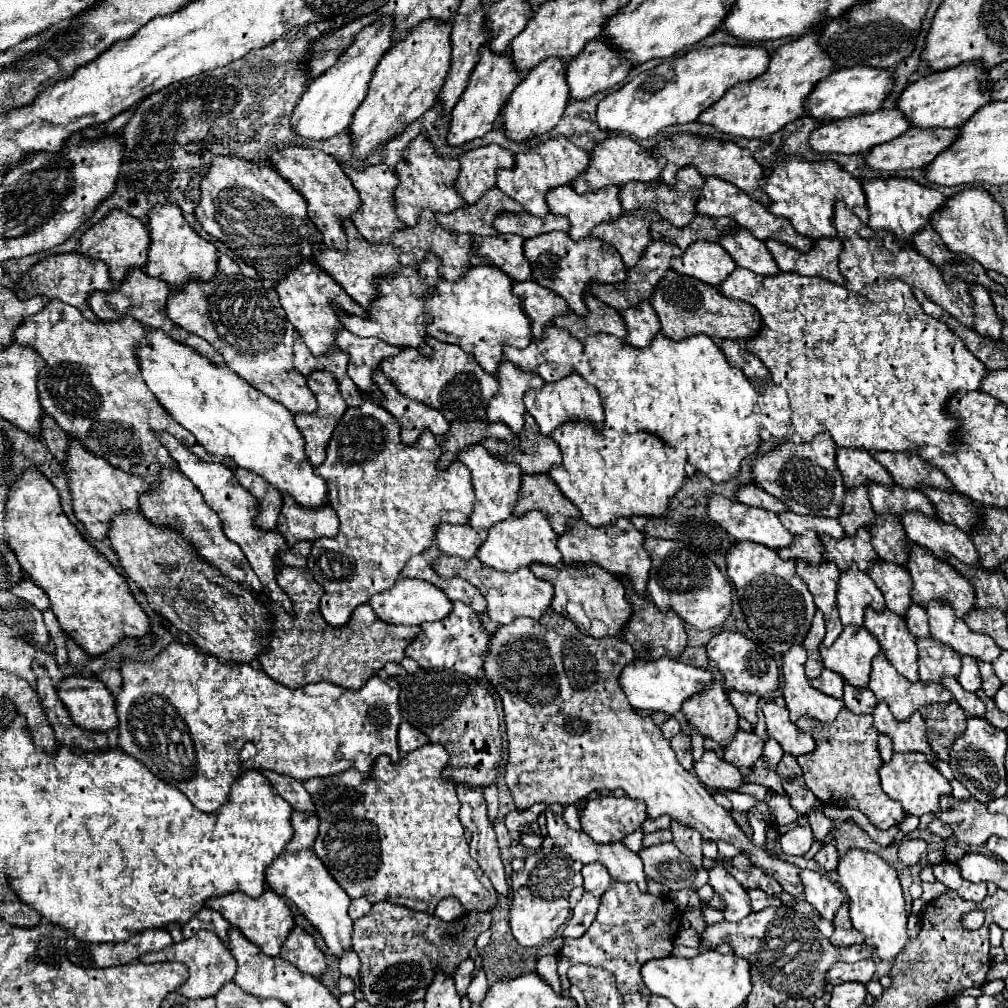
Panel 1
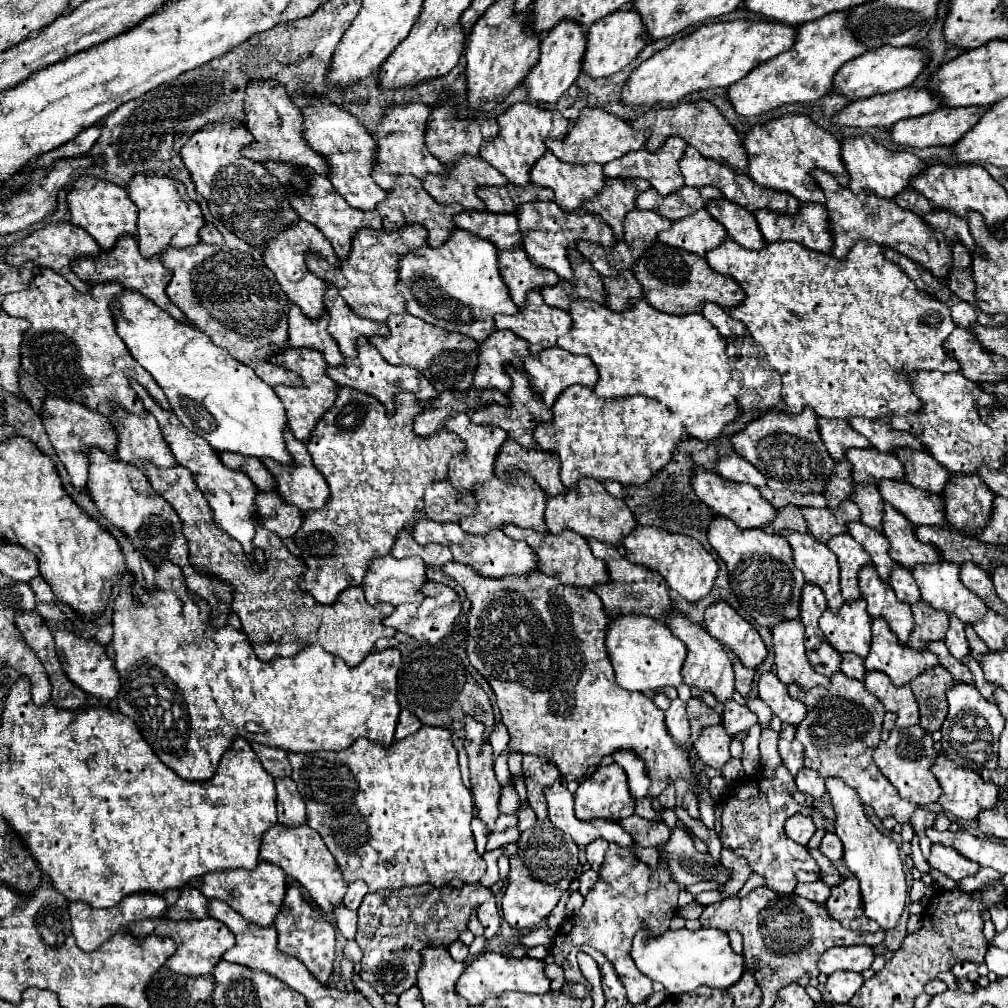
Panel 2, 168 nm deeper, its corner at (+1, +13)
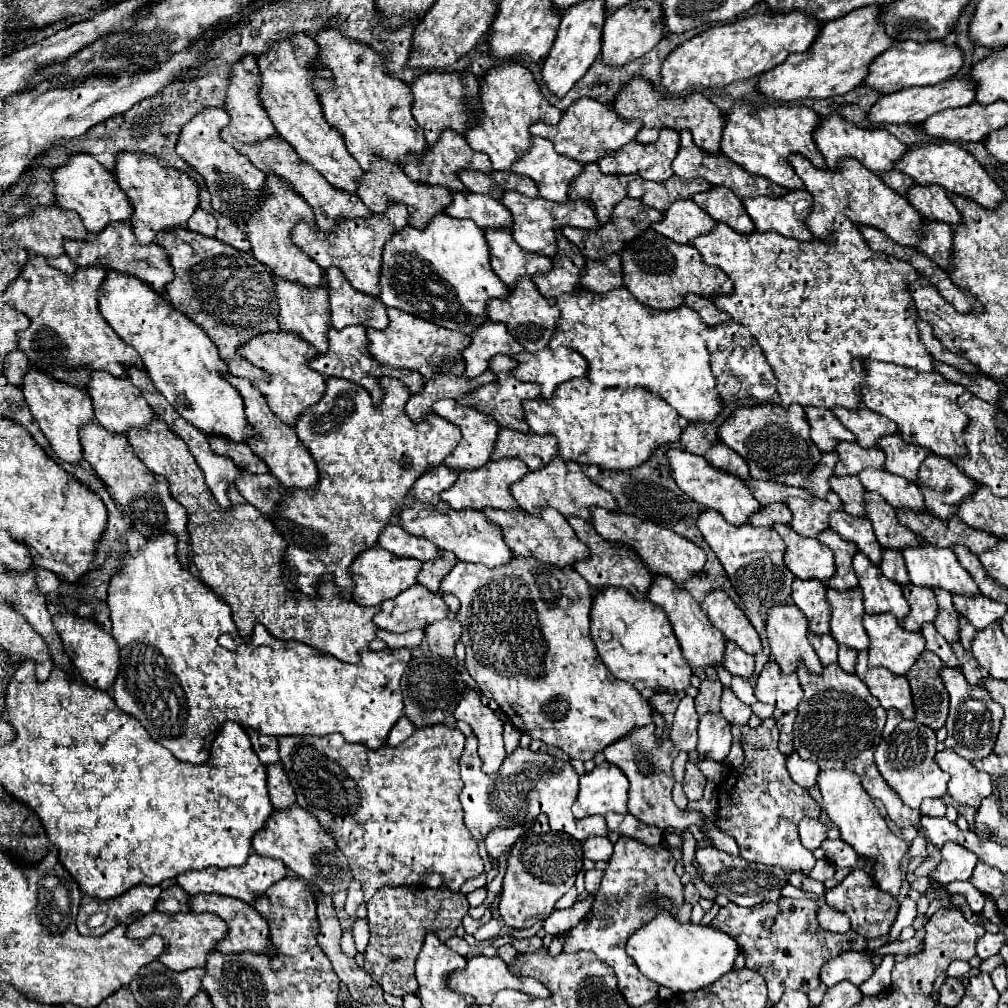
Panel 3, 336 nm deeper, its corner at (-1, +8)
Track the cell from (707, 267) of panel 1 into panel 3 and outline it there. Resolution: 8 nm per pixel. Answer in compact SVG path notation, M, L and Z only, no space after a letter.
M691 198L675 200L665 212L661 222L653 222L651 228L667 238L673 238L681 244L693 244L693 238L709 232L715 226L715 220L709 218Z

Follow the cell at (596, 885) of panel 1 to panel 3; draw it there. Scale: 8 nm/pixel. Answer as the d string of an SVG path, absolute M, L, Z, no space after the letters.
M589 836L583 842L583 856L585 858L601 862L601 860L609 860L611 854L613 854L613 844L607 836Z

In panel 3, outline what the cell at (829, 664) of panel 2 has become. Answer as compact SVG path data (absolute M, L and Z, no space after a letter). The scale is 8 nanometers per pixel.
M809 632L809 642L815 648L823 666L829 666L829 664L837 662L837 642L833 640L833 636L829 632L827 634Z

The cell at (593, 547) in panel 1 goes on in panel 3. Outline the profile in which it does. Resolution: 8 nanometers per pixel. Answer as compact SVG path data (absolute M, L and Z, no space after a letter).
M555 456L553 462L545 464L543 468L535 470L535 472L527 472L525 478L521 478L519 482L515 482L511 486L511 494L517 500L517 504L523 510L527 510L529 514L539 514L541 508L553 506L565 518L577 516L577 518L589 520L591 518L589 506L601 506L607 510L617 508L617 504L613 502L613 496L583 474L583 466L579 466L577 462L565 462L561 456Z

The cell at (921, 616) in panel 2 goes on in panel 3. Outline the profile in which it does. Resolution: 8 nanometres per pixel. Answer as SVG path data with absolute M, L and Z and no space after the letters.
M907 584L907 586L903 586L903 594L909 602L909 614L901 622L901 626L905 630L917 632L917 630L921 630L923 622L933 622L933 618L937 614L937 600L933 598L931 588Z

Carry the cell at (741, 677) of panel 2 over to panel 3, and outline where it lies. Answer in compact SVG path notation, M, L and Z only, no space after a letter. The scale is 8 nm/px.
M731 640L727 642L725 648L725 660L723 666L733 674L733 676L743 676L749 678L753 674L753 656L743 652L739 646L735 646Z

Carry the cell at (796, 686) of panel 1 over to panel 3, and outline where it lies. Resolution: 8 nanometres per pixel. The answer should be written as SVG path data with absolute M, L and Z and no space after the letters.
M781 602L769 608L765 628L773 660L777 660L785 674L795 672L799 660L803 660L813 674L819 674L823 670L823 664L807 640L807 618L801 610L797 610L795 604Z

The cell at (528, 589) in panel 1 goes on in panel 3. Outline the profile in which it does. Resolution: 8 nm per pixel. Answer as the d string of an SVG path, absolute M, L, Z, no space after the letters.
M417 500L413 506L405 508L399 514L399 520L401 520L401 526L409 534L429 538L437 548L453 552L459 560L481 562L489 568L495 568L513 558L513 552L505 546L505 540L501 538L501 530L497 530L497 526L493 526L491 522L485 522L485 518L479 510L453 510L443 500L435 506Z

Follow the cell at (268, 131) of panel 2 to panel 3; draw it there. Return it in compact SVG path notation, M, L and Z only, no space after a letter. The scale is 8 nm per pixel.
M247 54L239 62L231 66L229 72L229 86L227 86L227 98L225 98L225 110L231 116L231 122L221 130L221 138L225 138L227 144L235 146L241 142L259 142L269 136L277 136L275 126L271 124L269 116L265 114L265 108L259 102L259 74L257 74L257 60Z

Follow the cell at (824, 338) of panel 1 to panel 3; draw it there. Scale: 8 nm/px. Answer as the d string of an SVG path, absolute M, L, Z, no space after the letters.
M837 214L833 232L827 240L801 242L785 238L777 232L751 232L739 234L725 222L717 222L709 234L697 236L693 246L701 252L703 262L719 266L733 282L731 294L719 294L711 298L717 308L731 314L731 318L749 328L759 342L773 374L777 378L777 392L781 406L797 402L801 406L821 408L859 408L859 386L865 378L863 360L893 362L919 372L933 370L933 358L919 342L919 330L915 326L917 310L909 298L909 284L915 280L915 268L895 256L873 252L857 226L843 214Z

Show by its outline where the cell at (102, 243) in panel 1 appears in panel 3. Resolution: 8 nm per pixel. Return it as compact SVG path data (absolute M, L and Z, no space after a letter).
M71 154L69 162L55 168L51 172L51 176L53 176L53 182L55 182L57 204L65 210L75 210L81 216L87 232L97 234L111 220L129 222L131 206L129 206L125 192L119 190L115 176L109 170L105 170L105 166L101 166L91 154Z

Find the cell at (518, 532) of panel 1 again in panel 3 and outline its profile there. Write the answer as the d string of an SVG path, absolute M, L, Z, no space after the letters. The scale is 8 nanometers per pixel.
M501 458L497 462L489 460L485 466L475 468L475 470L461 470L457 476L457 482L449 488L441 492L441 500L449 502L449 506L453 506L453 510L461 510L461 508L473 508L473 510L483 510L487 506L491 508L505 508L505 510L515 510L519 508L517 502L513 502L513 496L509 494L509 486L517 480L521 480L525 474L529 472L529 468L525 466L525 462L517 460L517 458Z

